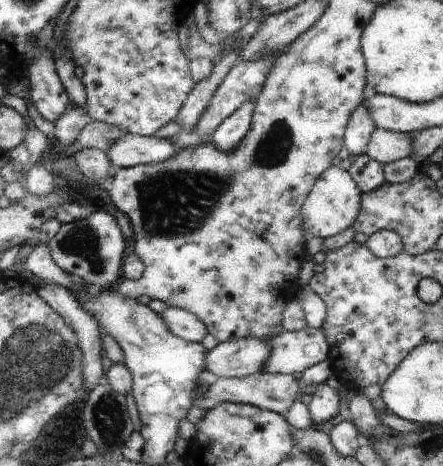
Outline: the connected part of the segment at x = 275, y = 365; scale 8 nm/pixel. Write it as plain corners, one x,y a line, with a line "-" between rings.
320,328
285,331
269,340
271,357
261,373
292,374
328,359
330,340

